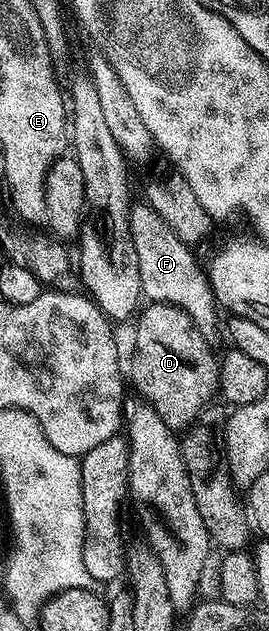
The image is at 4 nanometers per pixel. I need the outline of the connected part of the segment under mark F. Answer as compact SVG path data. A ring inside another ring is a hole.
M144 203L129 206L129 230L131 243L135 243L135 255L139 255L139 283L141 295L146 302L158 305L174 305L186 313L199 327L203 339L216 346L217 313L219 306L213 298L213 289L209 286L206 272L193 258L194 250L165 222L163 215L155 207Z

